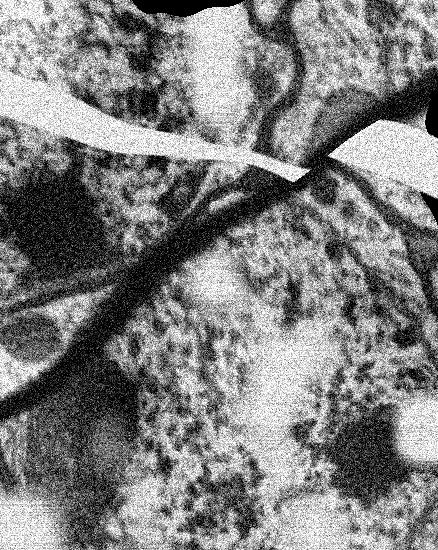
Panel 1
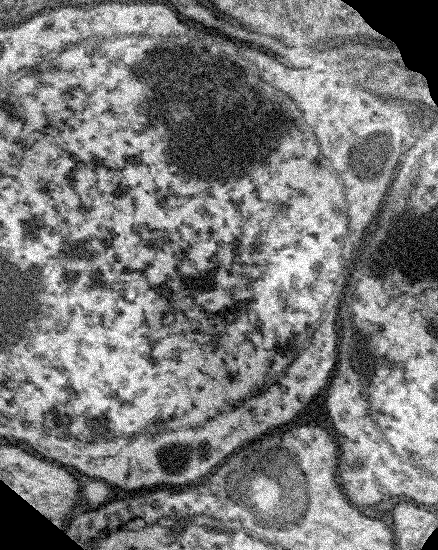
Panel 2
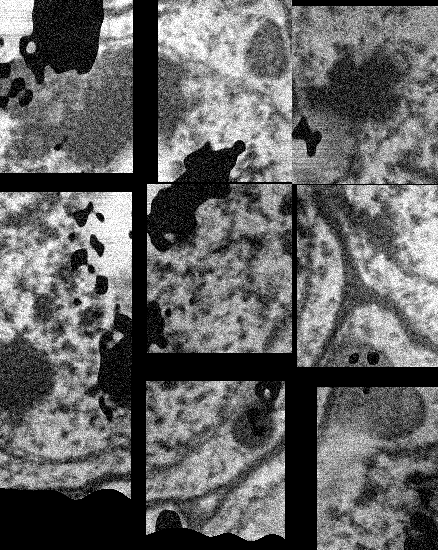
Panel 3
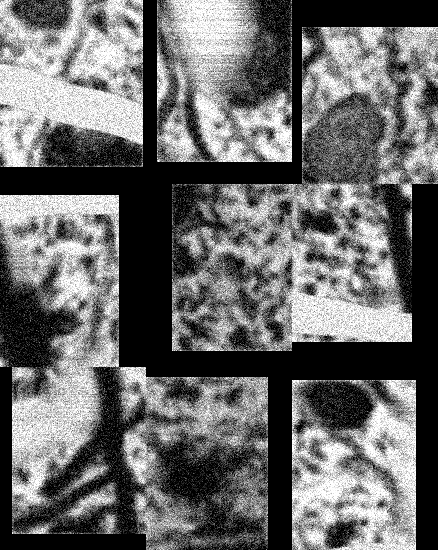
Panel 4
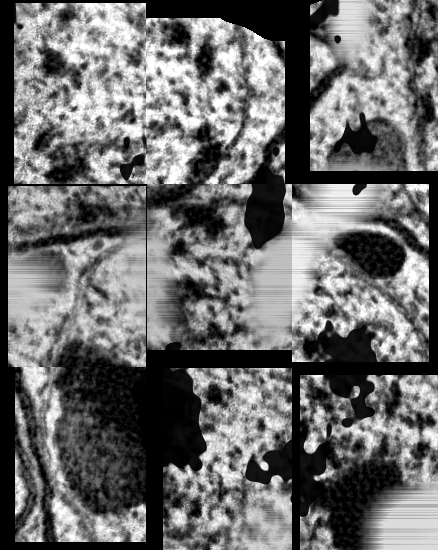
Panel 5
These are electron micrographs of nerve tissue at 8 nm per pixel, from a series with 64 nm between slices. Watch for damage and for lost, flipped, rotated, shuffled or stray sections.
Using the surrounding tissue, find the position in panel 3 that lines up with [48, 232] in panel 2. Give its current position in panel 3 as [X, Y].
[15, 309]

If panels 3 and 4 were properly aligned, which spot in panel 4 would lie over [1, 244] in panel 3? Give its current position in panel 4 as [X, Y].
[257, 283]

